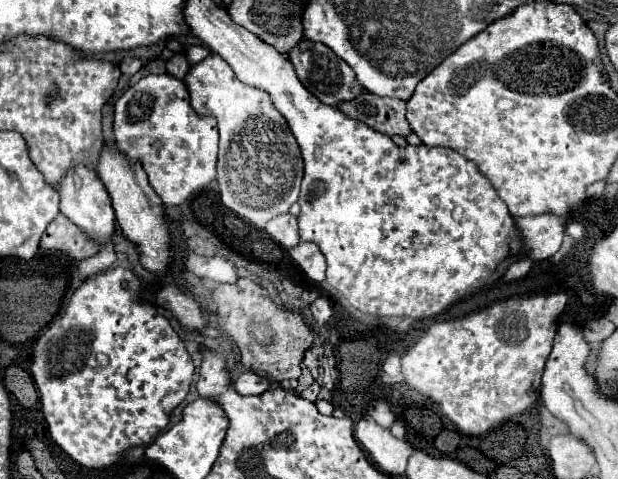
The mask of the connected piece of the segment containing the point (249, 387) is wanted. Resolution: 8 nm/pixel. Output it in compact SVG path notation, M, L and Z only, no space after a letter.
M245 371L233 381L233 389L239 395L259 395L259 393L269 389L269 381L265 377L251 373L251 371Z

